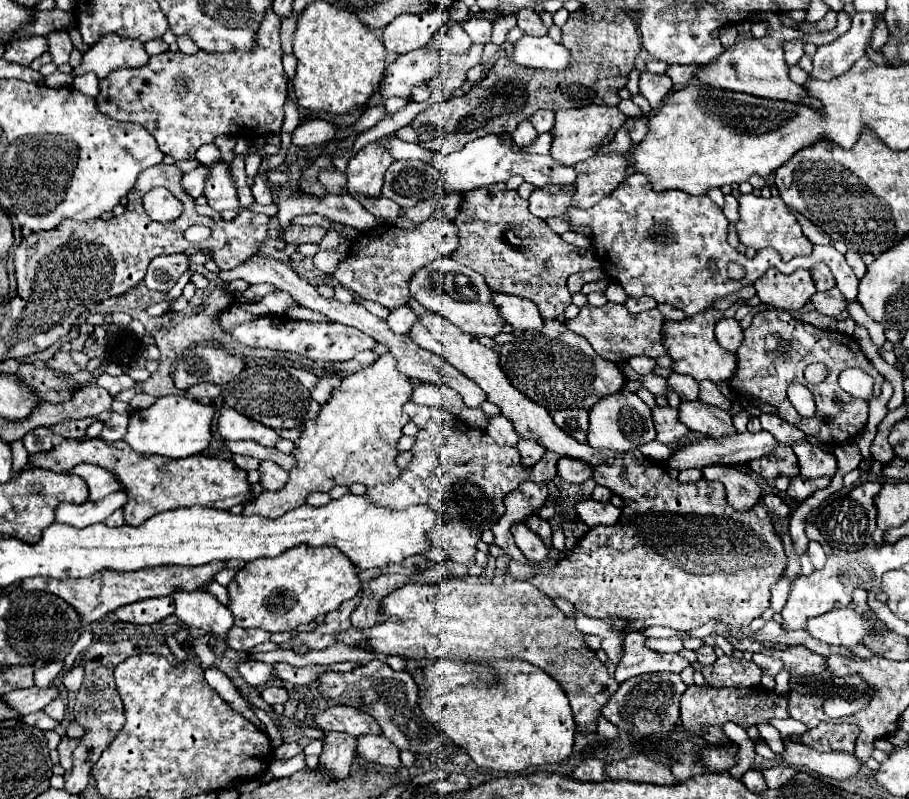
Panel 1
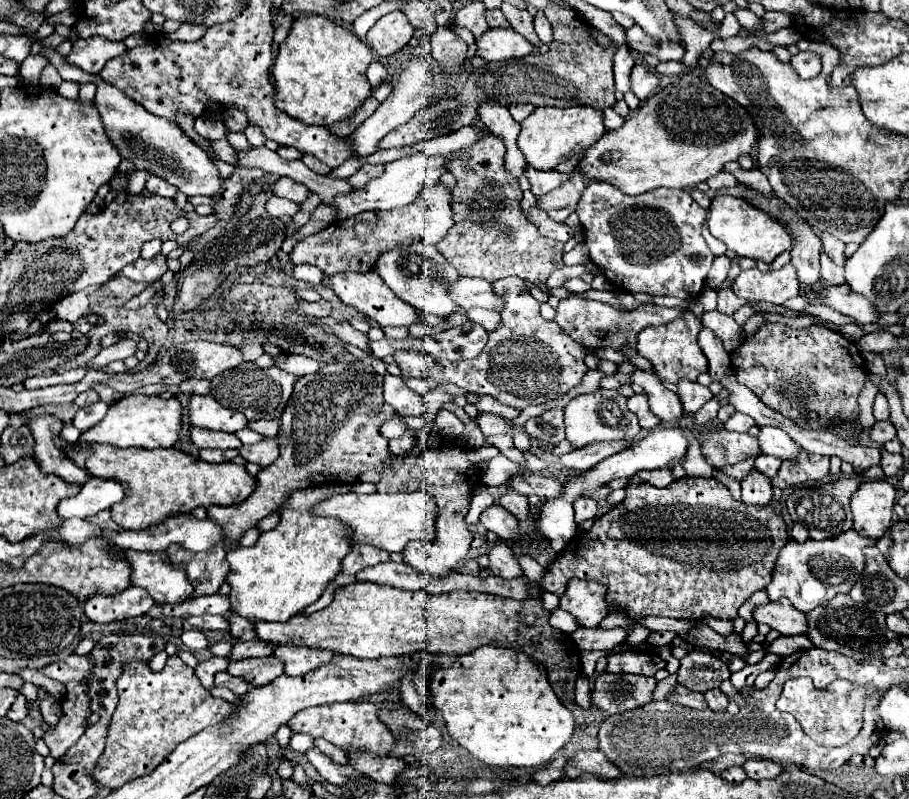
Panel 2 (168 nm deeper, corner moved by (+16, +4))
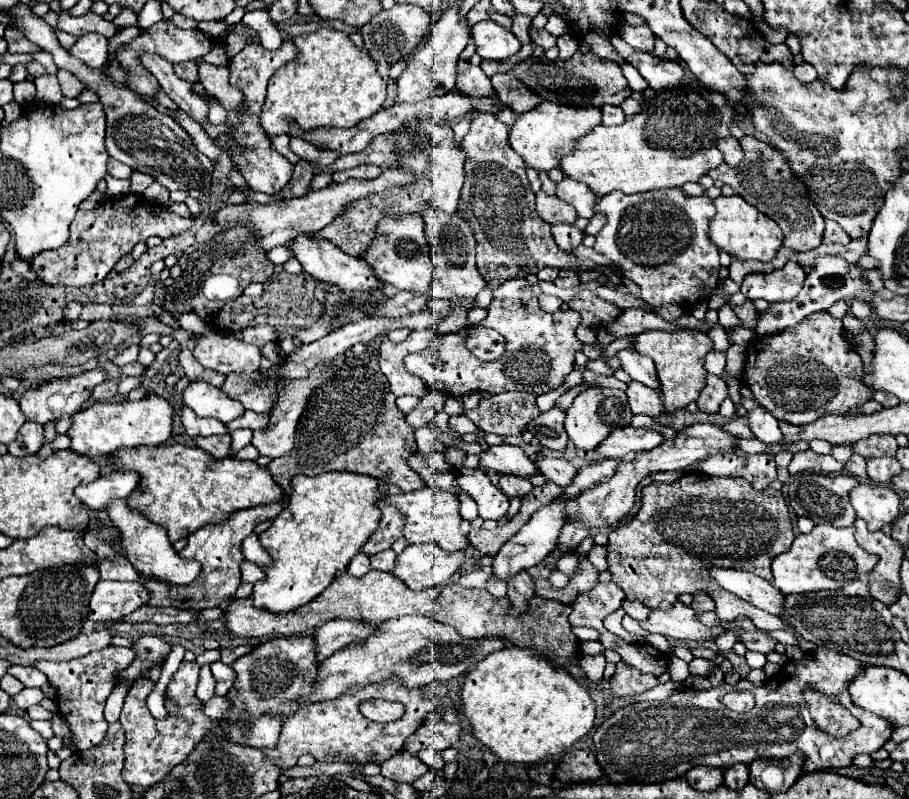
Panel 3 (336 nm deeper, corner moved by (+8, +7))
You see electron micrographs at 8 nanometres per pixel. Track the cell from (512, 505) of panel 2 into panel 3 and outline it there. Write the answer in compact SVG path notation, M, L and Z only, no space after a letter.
M500 476L500 488L502 492L512 500L512 498L524 498L532 492L532 484L530 480L520 480L518 476Z

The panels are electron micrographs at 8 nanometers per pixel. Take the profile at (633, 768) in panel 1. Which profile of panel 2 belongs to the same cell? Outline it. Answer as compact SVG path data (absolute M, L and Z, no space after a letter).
M578 751L574 757L570 757L564 765L564 775L568 779L580 777L582 773L594 773L602 777L620 777L620 769L614 767L600 751Z

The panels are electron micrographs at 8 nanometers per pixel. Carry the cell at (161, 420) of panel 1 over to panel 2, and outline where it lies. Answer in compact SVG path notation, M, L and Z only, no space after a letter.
M130 395L122 397L108 407L108 413L96 427L82 431L78 443L102 443L114 447L142 447L142 449L156 449L156 447L172 447L180 435L180 417L182 407L178 399L158 397L158 395Z

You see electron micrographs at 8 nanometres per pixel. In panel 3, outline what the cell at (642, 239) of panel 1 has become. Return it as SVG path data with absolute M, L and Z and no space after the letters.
M668 188L660 192L642 192L642 194L624 194L610 192L600 196L596 206L596 214L606 216L606 224L596 234L594 250L610 258L624 278L636 282L642 290L642 300L650 306L658 304L680 304L694 306L700 300L708 300L718 288L718 248L708 240L708 226L712 216L716 214L714 202L708 196L688 196L680 188Z

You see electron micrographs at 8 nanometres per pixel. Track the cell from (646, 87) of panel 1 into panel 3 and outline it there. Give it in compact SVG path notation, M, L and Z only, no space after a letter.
M634 50L626 60L632 62L638 68L638 72L644 76L644 80L650 84L652 90L674 86L684 76L684 70L682 70L682 66L678 62L658 58L654 54L650 54L650 52Z

